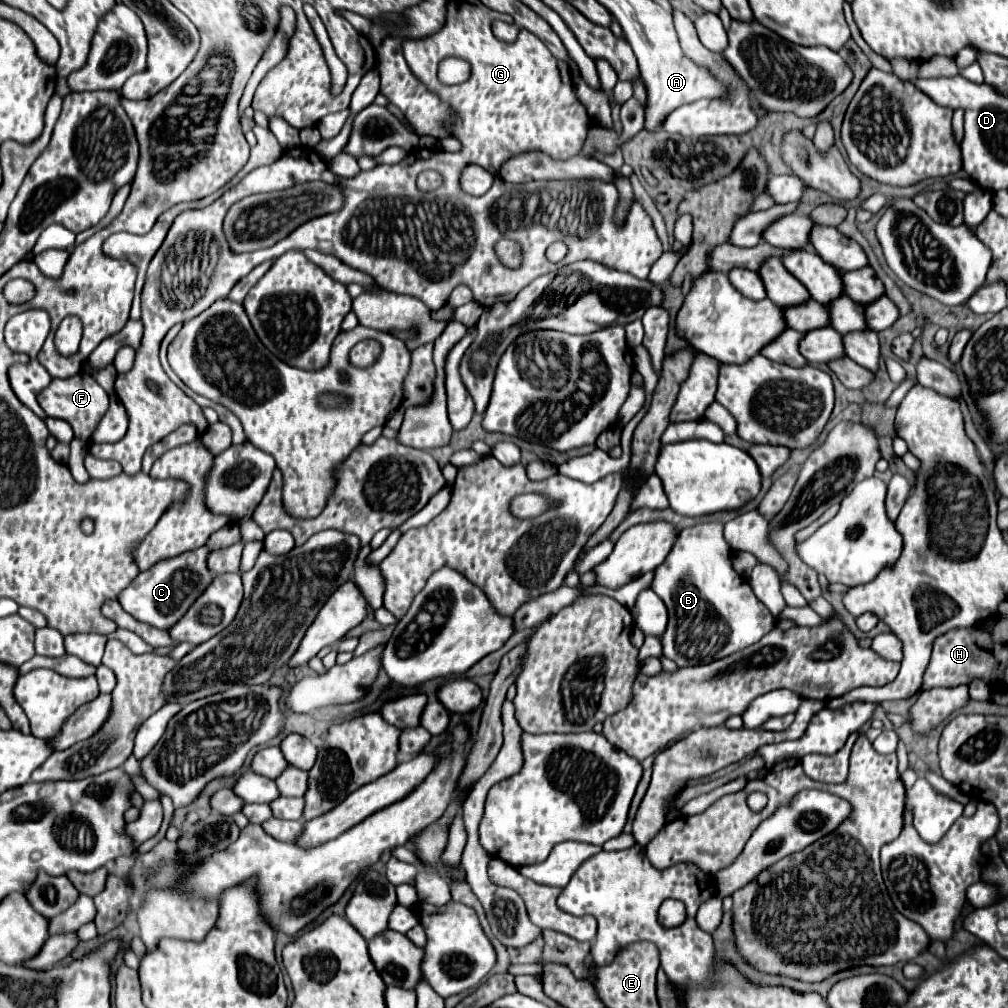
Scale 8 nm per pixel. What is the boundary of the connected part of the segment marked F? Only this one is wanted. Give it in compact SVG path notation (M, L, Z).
M83 372L65 380L53 378L51 384L39 394L39 406L45 410L47 416L69 422L75 432L75 438L87 442L91 436L91 430L95 430L95 426L99 424L99 420L105 416L109 408L109 394L95 382L91 374Z

